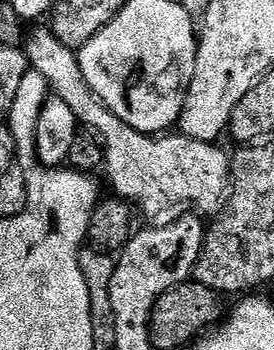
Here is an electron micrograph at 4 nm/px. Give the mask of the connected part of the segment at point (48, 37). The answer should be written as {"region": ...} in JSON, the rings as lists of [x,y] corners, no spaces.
{"region":[[[51,29],[34,31],[28,38],[26,53],[29,67],[46,78],[51,93],[66,100],[81,127],[100,139],[104,147],[103,169],[108,170],[111,193],[117,199],[131,203],[149,218],[149,223],[158,226],[167,226],[193,212],[216,216],[223,211],[232,185],[232,158],[219,150],[216,142],[185,138],[179,132],[173,133],[173,138],[153,136],[130,127],[95,95],[79,67],[77,51],[62,44]]]}

